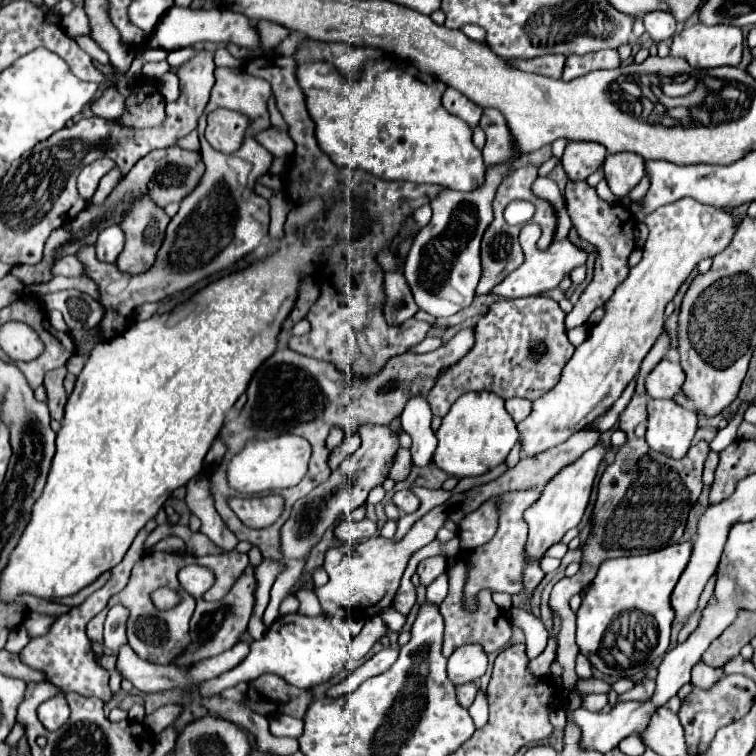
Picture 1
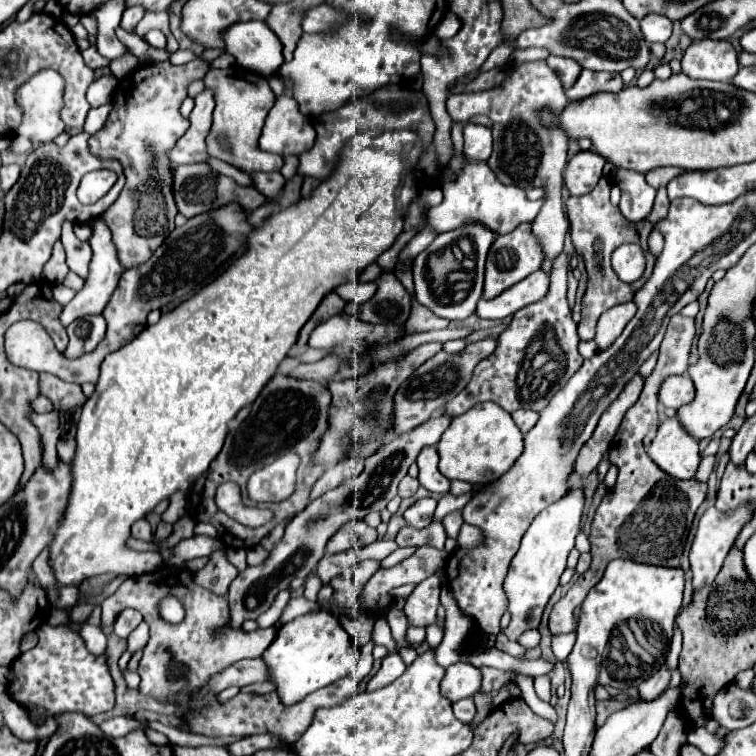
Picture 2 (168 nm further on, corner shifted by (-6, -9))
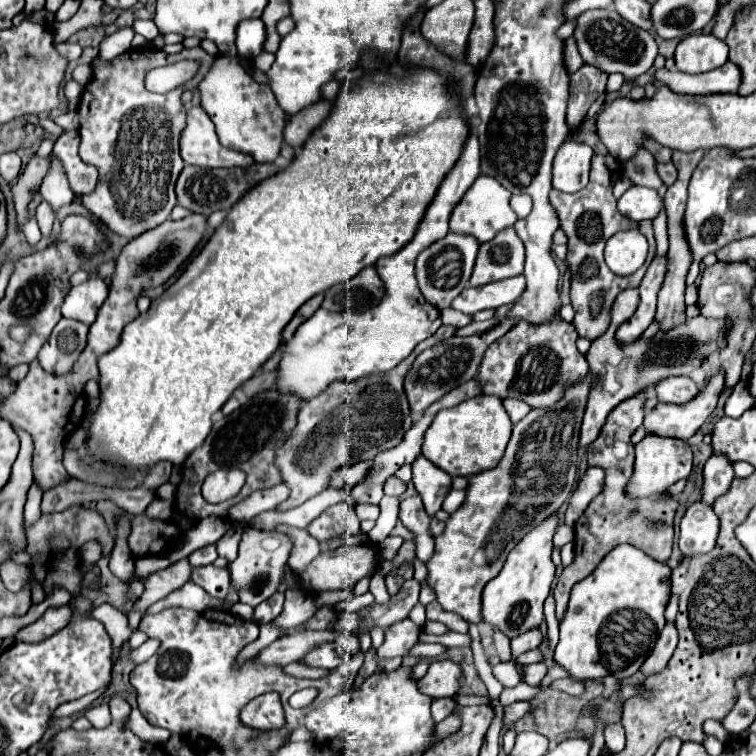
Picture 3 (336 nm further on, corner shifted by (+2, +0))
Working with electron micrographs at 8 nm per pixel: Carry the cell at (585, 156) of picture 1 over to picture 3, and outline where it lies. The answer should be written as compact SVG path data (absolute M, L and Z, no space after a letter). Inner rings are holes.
M565 140L553 160L553 188L559 192L579 192L589 180L589 160L593 148L575 140Z

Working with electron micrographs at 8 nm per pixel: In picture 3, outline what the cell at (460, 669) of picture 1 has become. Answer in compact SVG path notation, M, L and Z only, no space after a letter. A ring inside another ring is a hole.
M435 660L429 664L429 670L423 678L417 680L419 692L425 692L427 696L445 698L459 692L459 676L461 666L451 660Z

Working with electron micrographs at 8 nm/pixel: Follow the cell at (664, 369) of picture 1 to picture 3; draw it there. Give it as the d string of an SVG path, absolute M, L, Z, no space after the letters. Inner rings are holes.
M675 376L675 378L665 378L661 384L655 388L659 402L665 404L685 404L693 400L699 392L699 386L685 376Z

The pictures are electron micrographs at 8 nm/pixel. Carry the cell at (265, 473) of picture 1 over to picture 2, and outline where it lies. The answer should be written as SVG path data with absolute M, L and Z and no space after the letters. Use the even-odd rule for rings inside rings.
M285 453L273 463L257 469L247 481L247 495L255 503L279 503L295 493L301 457Z

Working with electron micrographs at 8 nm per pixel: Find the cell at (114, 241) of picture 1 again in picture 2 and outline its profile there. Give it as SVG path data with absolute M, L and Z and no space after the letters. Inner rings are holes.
M100 218L95 219L92 222L93 234L89 243L93 251L93 257L89 264L89 277L85 281L85 287L63 307L61 311L61 325L67 327L71 321L75 321L77 317L83 317L83 315L89 315L89 313L101 313L111 297L111 293L115 291L117 287L117 281L119 277L123 275L123 265L119 263L119 253L115 249L115 243L113 243L113 237L111 237L111 231L109 227Z

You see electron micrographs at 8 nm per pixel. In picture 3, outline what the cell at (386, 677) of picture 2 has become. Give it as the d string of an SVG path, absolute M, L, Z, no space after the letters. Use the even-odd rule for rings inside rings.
M401 620L385 630L385 642L377 648L381 658L395 658L405 656L419 640L421 626L413 624L411 620Z

